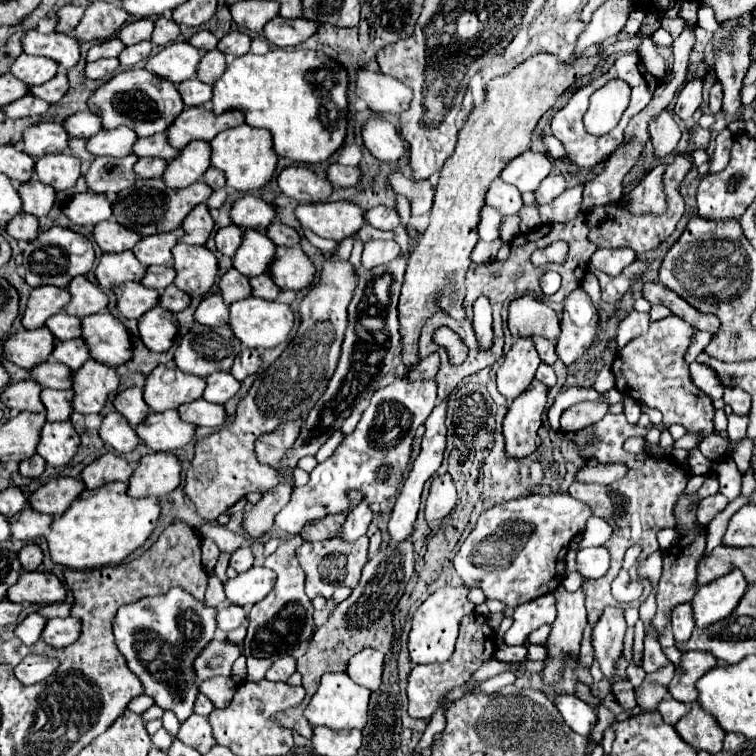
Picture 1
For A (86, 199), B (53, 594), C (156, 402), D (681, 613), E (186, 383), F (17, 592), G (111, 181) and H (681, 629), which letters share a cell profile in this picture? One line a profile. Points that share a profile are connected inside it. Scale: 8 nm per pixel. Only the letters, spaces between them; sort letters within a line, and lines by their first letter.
A
B F
C E
D H
G

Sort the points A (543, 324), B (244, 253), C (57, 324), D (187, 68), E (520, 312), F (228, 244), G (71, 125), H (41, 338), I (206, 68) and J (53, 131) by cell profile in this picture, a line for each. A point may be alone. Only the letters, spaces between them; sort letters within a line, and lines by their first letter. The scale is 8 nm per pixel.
A E
B
C
D
F
G
H
I
J

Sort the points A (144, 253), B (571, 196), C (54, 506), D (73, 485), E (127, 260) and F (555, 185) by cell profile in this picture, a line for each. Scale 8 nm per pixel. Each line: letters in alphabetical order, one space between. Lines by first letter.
A
B
C D
E
F

